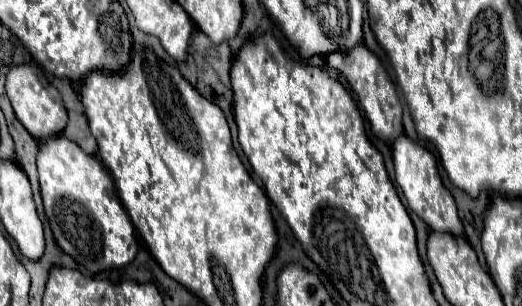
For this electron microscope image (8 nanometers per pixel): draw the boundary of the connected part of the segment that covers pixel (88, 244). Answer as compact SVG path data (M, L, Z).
M57 134L39 144L37 170L45 214L63 252L91 272L123 268L133 262L137 254L135 228L117 196L111 174L95 156L85 154L75 142Z

